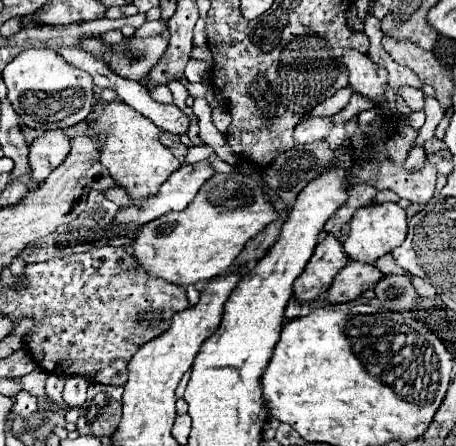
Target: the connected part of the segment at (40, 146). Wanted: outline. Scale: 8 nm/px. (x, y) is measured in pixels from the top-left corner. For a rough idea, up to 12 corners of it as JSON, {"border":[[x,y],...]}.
{"border":[[47,130],[29,146],[33,182],[41,184],[69,154],[69,136]]}

